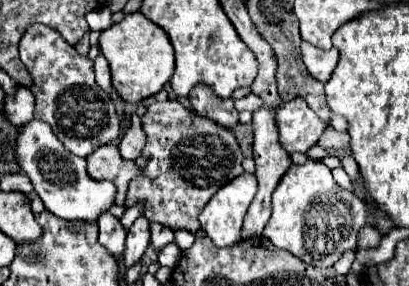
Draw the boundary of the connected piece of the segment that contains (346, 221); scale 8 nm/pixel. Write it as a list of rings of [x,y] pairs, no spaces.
[[[321,161],[291,165],[281,177],[273,193],[273,215],[265,225],[263,235],[279,249],[285,249],[313,267],[333,267],[345,251],[357,249],[357,233],[367,225],[367,213],[373,211],[383,233],[393,229],[385,213],[379,213],[375,203],[365,203],[355,193],[341,189],[331,169]]]

